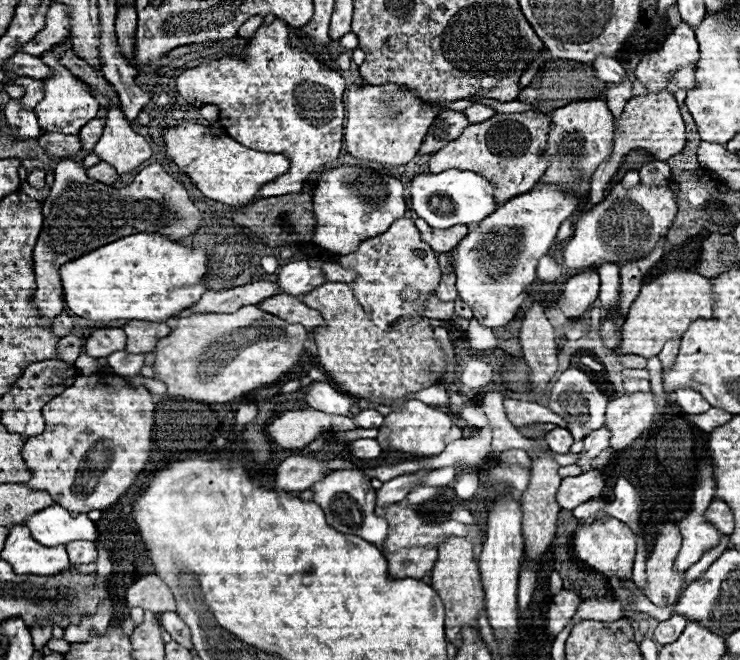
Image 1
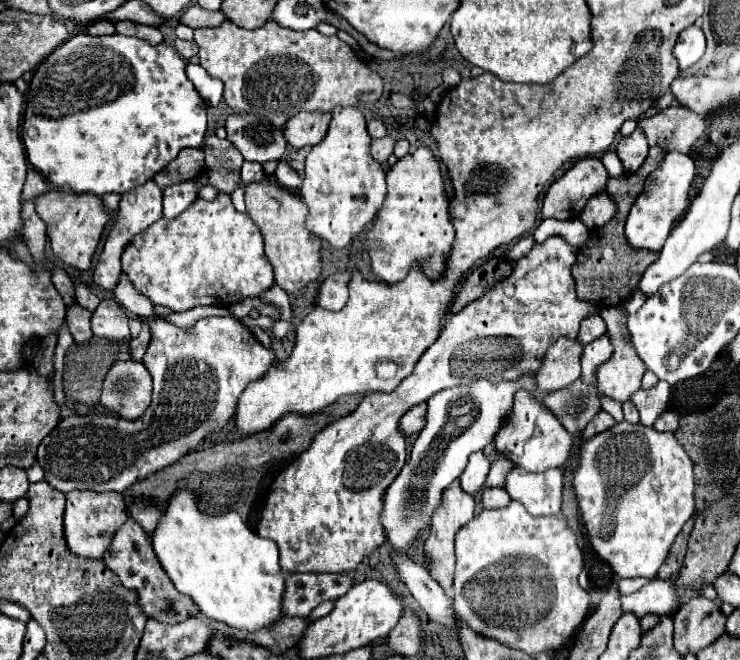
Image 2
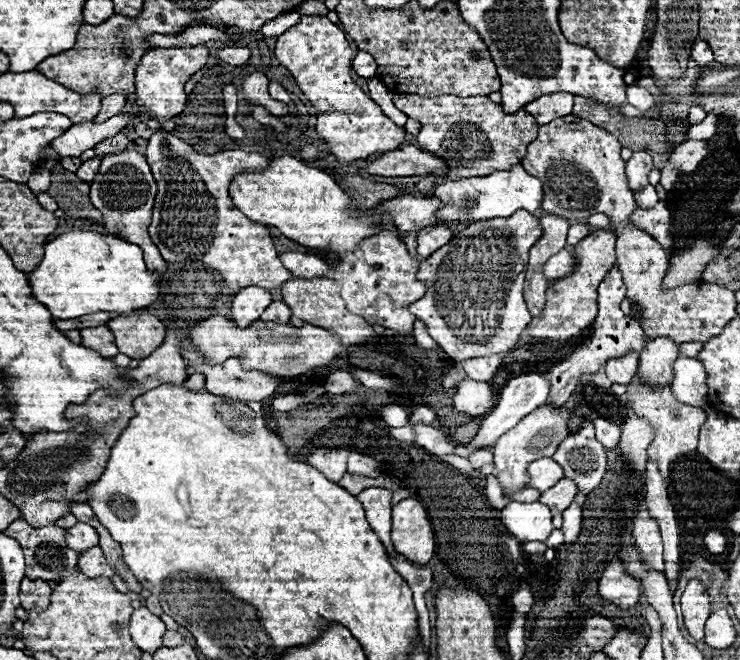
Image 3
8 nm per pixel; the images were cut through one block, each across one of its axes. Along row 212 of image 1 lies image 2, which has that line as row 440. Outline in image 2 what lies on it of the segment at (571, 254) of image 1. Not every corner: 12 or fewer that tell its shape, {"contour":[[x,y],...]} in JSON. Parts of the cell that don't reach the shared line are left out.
{"contour":[[672,432],[584,440],[574,490],[592,548],[656,578],[696,512]]}

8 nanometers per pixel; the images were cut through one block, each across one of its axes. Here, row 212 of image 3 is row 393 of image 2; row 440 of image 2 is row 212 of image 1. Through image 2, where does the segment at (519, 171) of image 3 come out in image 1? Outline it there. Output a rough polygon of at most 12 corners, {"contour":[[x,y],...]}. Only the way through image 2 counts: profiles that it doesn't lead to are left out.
{"contour":[[466,170],[416,174],[412,210],[432,228],[478,224],[498,206]]}

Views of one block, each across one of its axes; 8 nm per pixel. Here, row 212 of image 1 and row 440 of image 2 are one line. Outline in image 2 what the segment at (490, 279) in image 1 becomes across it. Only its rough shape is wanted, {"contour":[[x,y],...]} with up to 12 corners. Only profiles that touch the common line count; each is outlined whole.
{"contour":[[518,390],[492,446],[526,472],[566,464],[572,436]]}

